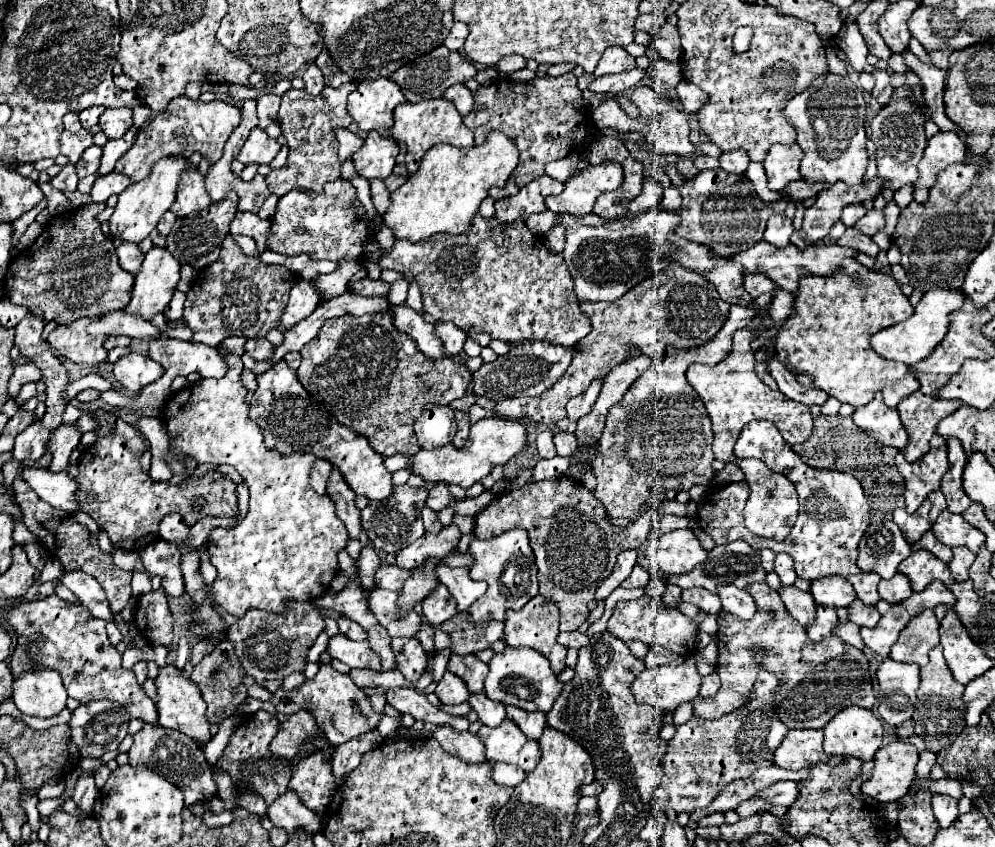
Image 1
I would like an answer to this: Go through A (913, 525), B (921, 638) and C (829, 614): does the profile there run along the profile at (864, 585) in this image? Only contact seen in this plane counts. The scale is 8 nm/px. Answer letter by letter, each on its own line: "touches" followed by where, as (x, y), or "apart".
A: apart
B: apart
C: apart

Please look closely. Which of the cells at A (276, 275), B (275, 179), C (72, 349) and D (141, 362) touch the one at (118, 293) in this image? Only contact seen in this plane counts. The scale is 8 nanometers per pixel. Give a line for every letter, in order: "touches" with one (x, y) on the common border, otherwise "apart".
A: apart
B: apart
C: touches (75, 319)
D: apart

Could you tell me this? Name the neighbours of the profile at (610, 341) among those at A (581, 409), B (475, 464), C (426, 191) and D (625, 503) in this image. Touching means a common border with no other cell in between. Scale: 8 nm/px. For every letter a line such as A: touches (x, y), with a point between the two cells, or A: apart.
A: touches (580, 394)
B: touches (498, 417)
C: apart
D: touches (708, 341)

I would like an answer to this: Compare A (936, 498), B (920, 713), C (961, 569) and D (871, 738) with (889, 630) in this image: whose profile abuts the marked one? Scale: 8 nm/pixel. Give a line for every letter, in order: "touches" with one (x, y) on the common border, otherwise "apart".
A: apart
B: apart
C: apart
D: apart

